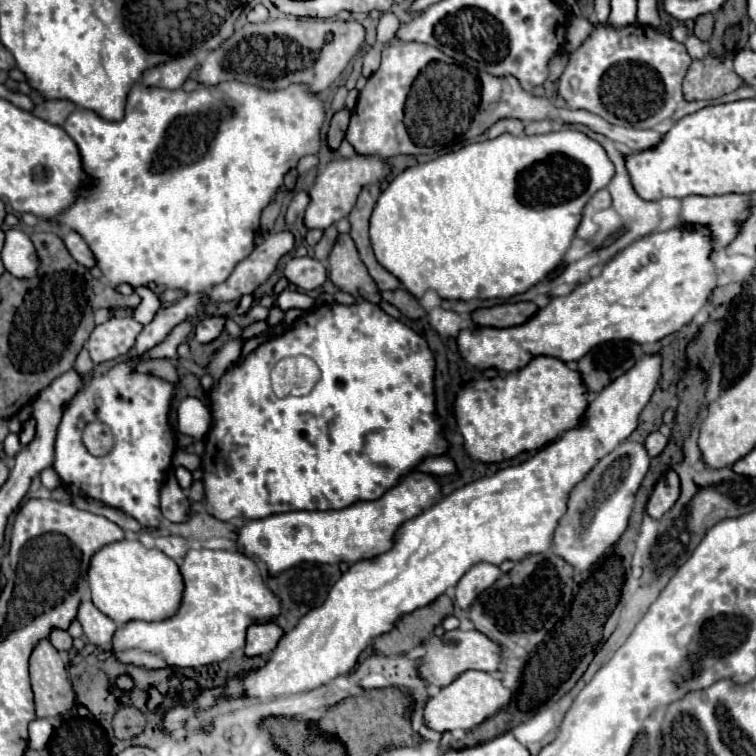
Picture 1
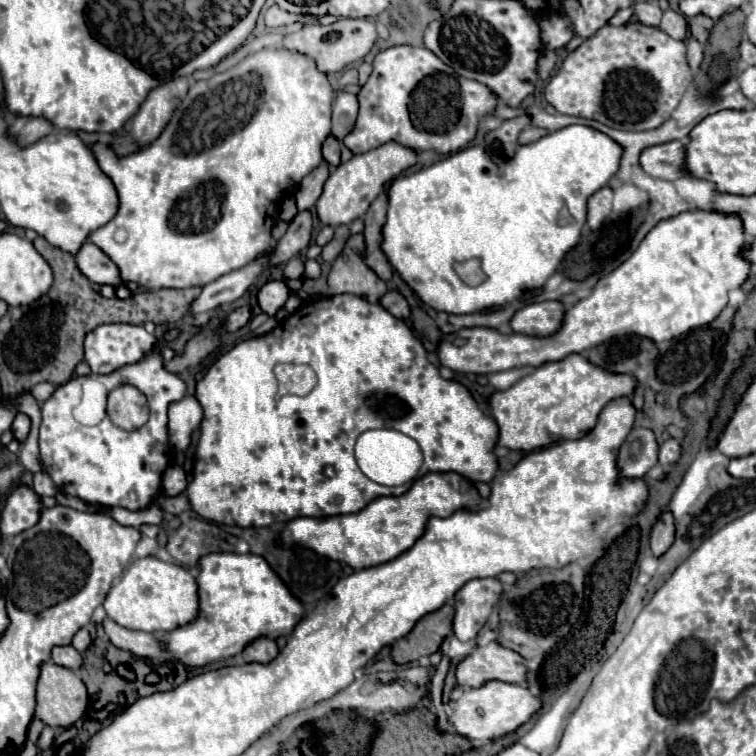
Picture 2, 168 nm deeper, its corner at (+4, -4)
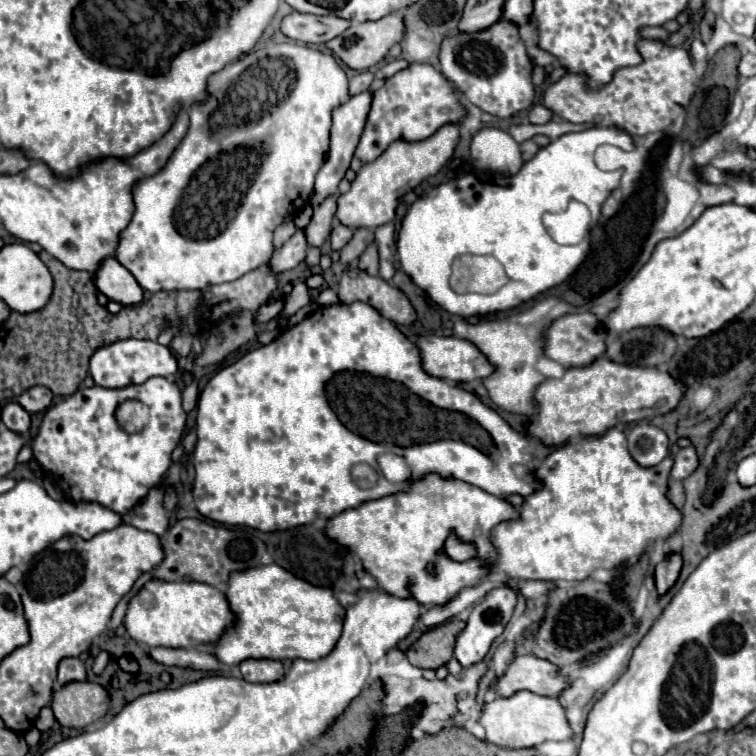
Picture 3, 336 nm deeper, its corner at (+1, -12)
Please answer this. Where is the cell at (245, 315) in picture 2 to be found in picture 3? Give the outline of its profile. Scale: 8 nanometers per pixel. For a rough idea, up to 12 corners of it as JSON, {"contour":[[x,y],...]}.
{"contour":[[270,300],[256,314],[254,322],[264,324],[284,308],[282,300]]}

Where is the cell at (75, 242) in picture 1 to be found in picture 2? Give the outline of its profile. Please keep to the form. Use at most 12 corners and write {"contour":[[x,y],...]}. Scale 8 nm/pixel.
{"contour":[[95,244],[75,256],[79,270],[95,284],[113,288],[137,284],[121,280],[119,268]]}

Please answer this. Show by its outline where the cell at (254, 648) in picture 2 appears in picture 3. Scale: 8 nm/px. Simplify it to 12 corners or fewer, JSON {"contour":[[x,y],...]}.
{"contour":[[244,660],[240,672],[252,682],[284,676],[280,660]]}

